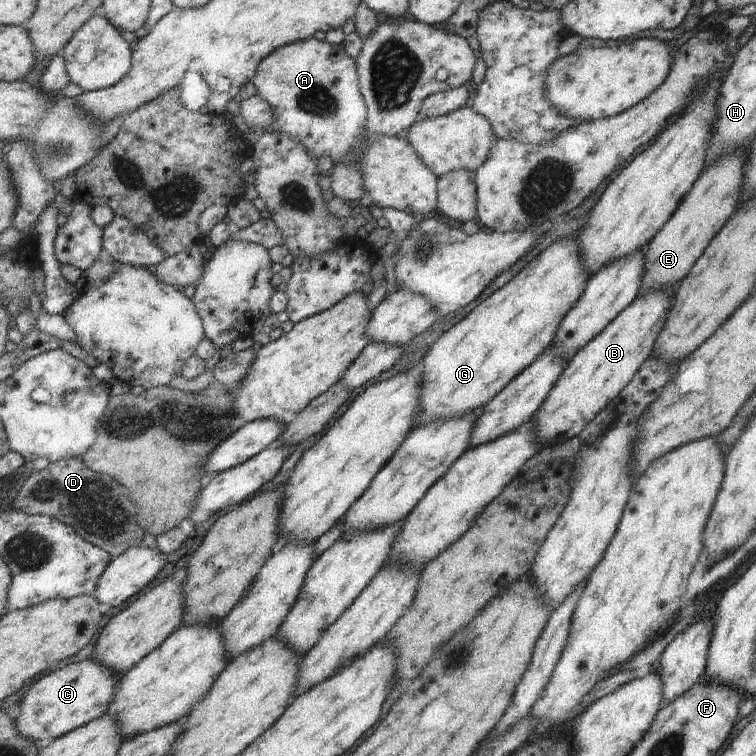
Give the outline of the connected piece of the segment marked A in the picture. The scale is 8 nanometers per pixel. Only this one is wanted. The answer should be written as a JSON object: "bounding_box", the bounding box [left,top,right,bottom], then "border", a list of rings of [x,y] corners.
{"bounding_box":[252,38,439,218],"border":[[[315,38],[278,48],[272,55],[261,60],[252,83],[258,89],[258,96],[267,100],[276,113],[273,124],[269,124],[265,131],[285,132],[293,136],[293,140],[305,144],[313,157],[329,156],[333,167],[355,162],[363,174],[363,186],[376,208],[393,208],[419,218],[427,218],[438,210],[439,177],[417,156],[416,149],[406,138],[367,134],[368,105],[360,89],[357,64],[343,44],[333,45]]]}

